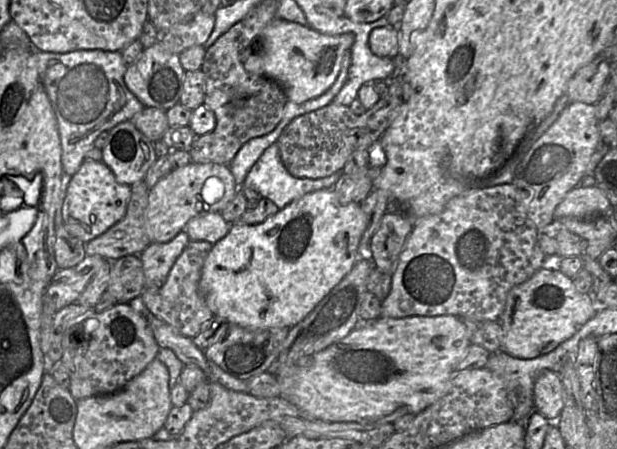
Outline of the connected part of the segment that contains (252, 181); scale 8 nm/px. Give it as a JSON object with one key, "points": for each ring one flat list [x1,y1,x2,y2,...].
{"points":[[276,141,263,152,257,162,252,166,243,181,243,185,255,189,262,197,270,199,279,209,282,209,307,193,322,189,333,189,342,174,343,171,338,171,328,177,320,179,294,177,284,166]]}

